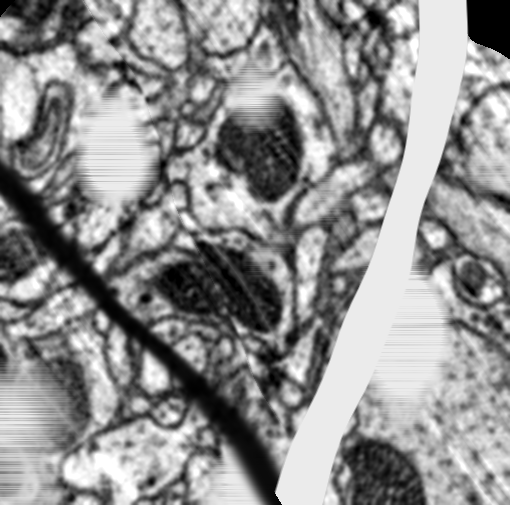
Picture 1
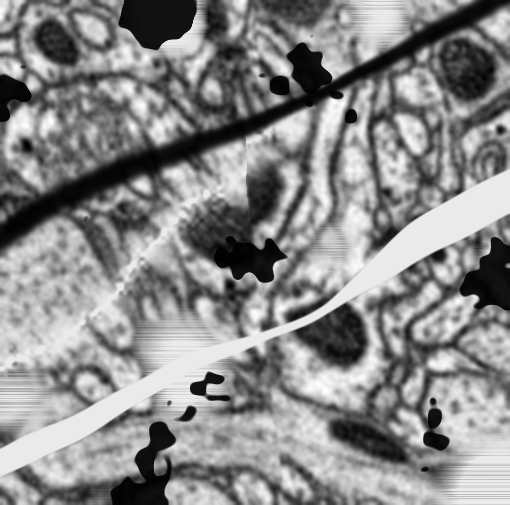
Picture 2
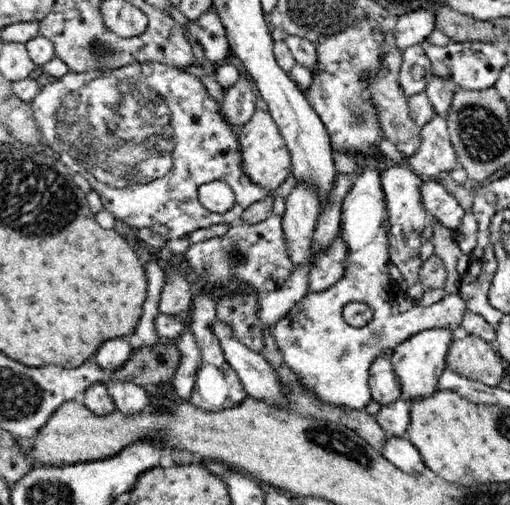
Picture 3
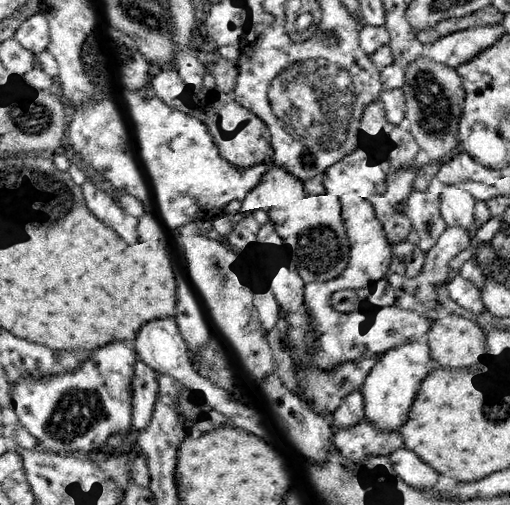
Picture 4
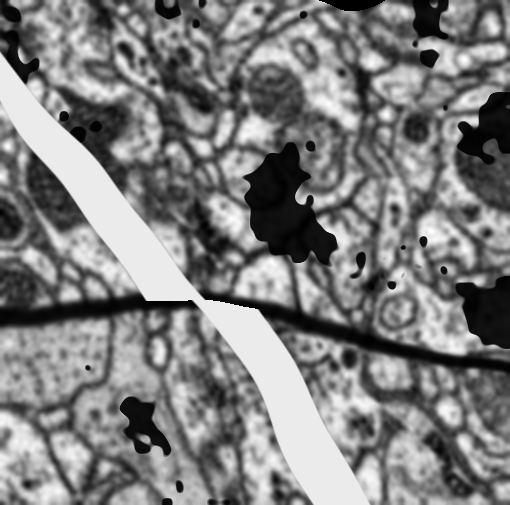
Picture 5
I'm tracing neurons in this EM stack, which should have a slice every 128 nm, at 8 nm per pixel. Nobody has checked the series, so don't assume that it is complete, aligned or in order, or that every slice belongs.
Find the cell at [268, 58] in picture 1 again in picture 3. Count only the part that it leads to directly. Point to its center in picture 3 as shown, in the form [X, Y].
[399, 451]

